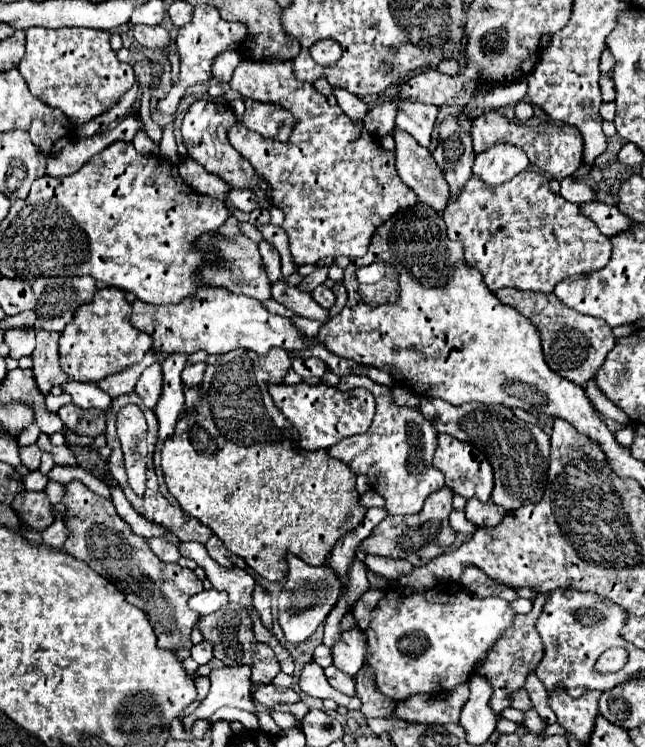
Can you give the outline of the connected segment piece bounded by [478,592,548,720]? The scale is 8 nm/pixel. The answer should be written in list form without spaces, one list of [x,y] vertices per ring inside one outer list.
[[[548,592],[538,594],[534,600],[534,608],[524,616],[520,616],[520,614],[516,616],[514,626],[498,640],[498,646],[494,646],[494,650],[490,650],[490,658],[486,658],[486,662],[482,662],[482,666],[478,666],[478,674],[486,676],[494,688],[492,698],[490,698],[490,708],[494,710],[498,720],[502,718],[502,710],[510,708],[512,692],[524,690],[528,674],[536,670],[538,662],[544,656],[544,646],[542,646],[542,640],[538,636],[538,630],[536,630],[536,620],[542,614],[546,598],[548,598]]]

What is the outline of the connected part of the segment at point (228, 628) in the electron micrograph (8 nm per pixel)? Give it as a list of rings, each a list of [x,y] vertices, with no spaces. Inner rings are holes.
[[[228,602],[214,614],[202,616],[198,620],[198,628],[200,628],[204,640],[214,644],[214,658],[222,660],[224,666],[244,666],[246,664],[252,668],[252,676],[250,676],[252,684],[272,684],[274,682],[276,674],[280,672],[280,664],[278,664],[274,650],[270,646],[254,640],[252,620],[250,620],[246,608],[242,608],[240,604]]]

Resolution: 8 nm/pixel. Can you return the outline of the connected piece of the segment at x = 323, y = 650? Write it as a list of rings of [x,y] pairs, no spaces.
[[[323,644],[319,645],[314,651],[313,660],[322,666],[323,669],[332,665],[331,650]]]

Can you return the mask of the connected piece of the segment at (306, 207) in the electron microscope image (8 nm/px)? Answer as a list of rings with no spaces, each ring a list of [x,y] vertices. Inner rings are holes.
[[[246,62],[234,70],[230,88],[240,92],[244,98],[278,104],[292,112],[296,118],[294,130],[286,144],[250,132],[244,126],[232,126],[228,130],[228,140],[244,160],[248,160],[254,172],[270,184],[272,204],[284,212],[284,224],[290,238],[290,254],[294,264],[316,264],[322,258],[362,258],[366,254],[370,236],[380,226],[382,220],[388,220],[390,214],[412,206],[418,202],[416,194],[400,180],[394,166],[394,152],[386,152],[380,142],[366,132],[362,122],[350,120],[340,106],[330,106],[326,96],[322,96],[312,84],[298,82],[292,74],[290,62]]]

